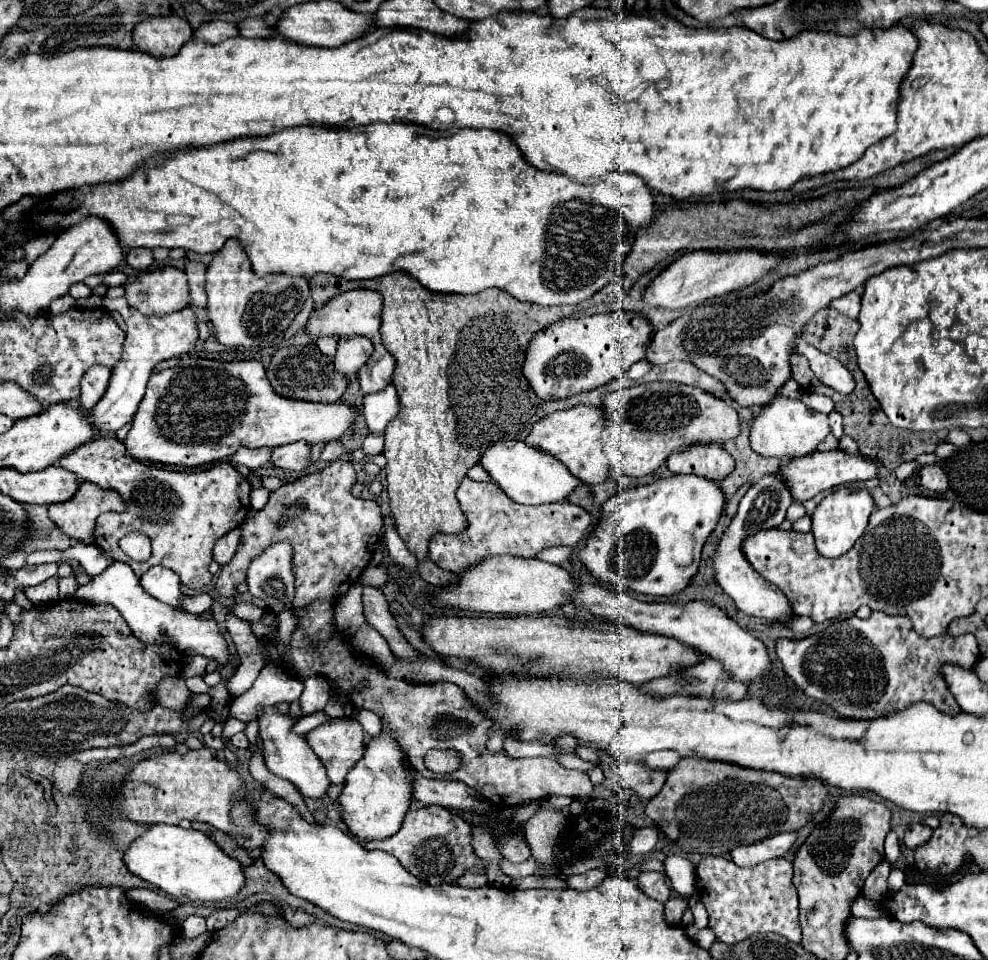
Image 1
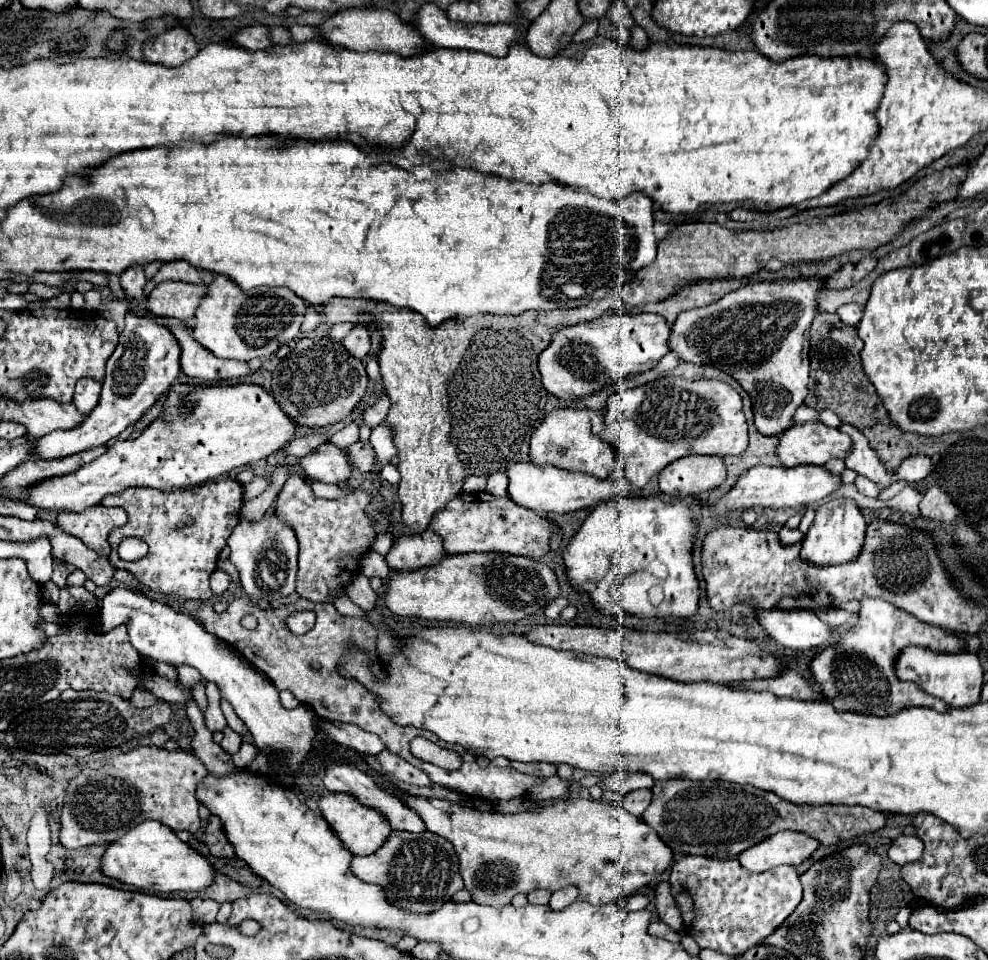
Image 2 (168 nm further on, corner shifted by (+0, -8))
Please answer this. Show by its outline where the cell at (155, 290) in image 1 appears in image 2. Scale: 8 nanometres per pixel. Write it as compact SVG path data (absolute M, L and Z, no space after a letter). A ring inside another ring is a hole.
M163 281L149 295L149 309L155 315L187 321L195 315L199 301L207 295L207 285Z

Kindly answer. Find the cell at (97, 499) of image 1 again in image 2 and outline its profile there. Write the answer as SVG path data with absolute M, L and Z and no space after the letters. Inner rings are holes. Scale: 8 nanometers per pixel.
M93 505L81 513L61 511L57 515L57 527L77 539L81 539L87 547L101 555L111 553L109 533L127 523L127 513L121 507L103 507Z

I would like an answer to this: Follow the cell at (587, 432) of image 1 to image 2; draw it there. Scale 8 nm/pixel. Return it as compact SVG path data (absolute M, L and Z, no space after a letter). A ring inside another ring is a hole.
M557 409L545 417L531 437L529 459L537 465L553 465L567 471L581 471L607 479L615 467L613 447L599 437L603 431L603 415L593 409Z

